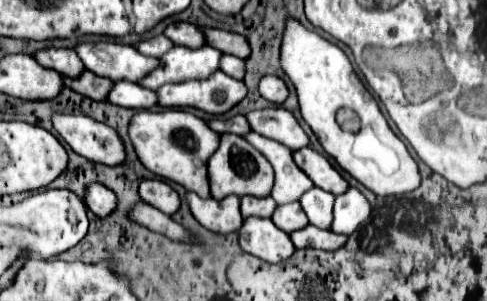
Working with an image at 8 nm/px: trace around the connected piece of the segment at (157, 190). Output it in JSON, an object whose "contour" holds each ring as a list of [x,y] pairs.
{"contour":[[[146,179],[140,183],[140,197],[142,201],[146,201],[148,205],[160,209],[166,215],[172,215],[178,211],[180,207],[180,197],[178,193],[164,183],[162,179]]]}

